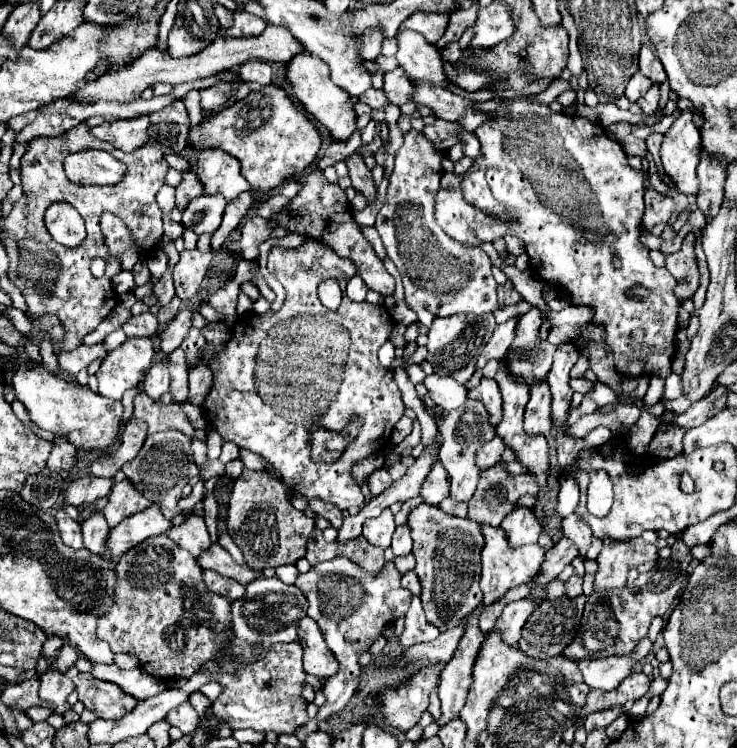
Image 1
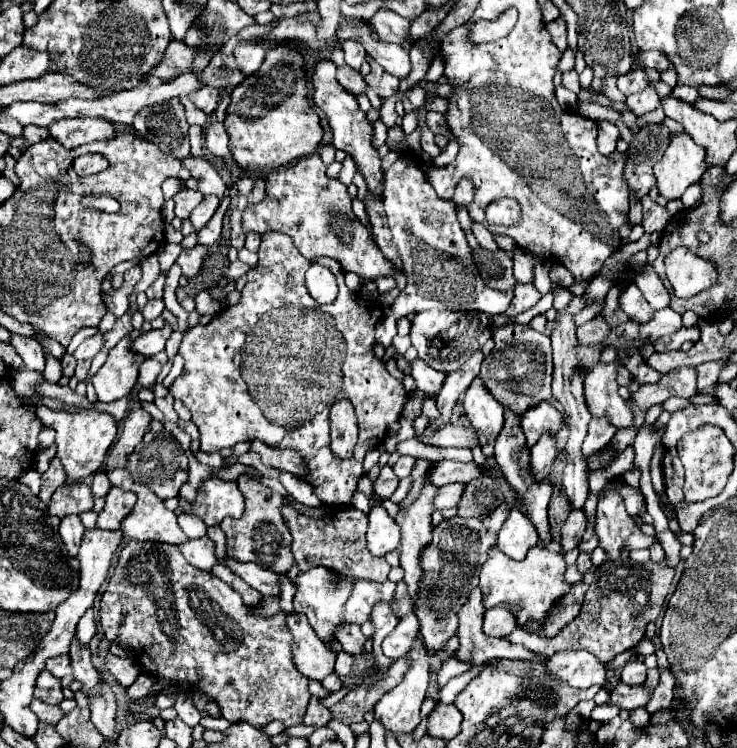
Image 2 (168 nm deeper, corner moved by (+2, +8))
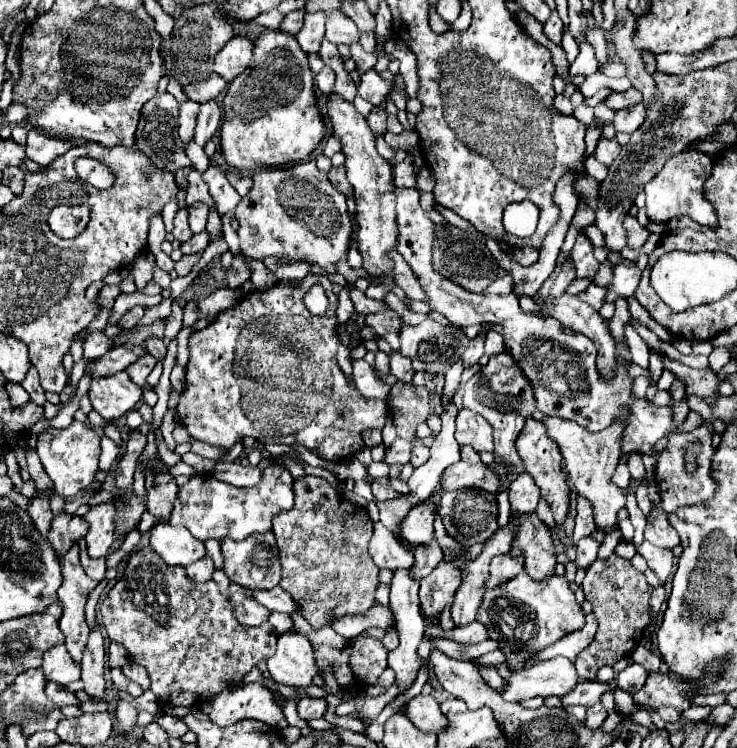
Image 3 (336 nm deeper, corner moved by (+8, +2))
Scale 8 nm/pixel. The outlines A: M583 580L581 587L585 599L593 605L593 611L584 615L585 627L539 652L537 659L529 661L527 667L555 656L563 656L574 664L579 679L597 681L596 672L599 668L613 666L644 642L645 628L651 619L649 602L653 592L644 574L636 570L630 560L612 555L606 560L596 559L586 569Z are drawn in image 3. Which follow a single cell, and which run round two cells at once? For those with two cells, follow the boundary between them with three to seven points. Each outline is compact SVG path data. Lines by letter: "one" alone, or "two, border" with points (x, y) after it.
A: two, border (593, 611), (592, 613), (595, 616), (598, 628), (589, 644), (575, 658), (573, 663)

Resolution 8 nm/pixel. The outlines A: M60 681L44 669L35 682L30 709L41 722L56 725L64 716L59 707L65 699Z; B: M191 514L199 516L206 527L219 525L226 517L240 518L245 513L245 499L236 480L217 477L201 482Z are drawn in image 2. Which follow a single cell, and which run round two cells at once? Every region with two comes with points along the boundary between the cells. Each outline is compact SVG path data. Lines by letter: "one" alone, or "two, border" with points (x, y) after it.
A: two, border (33, 699), (37, 698), (46, 703), (58, 705)
B: one

